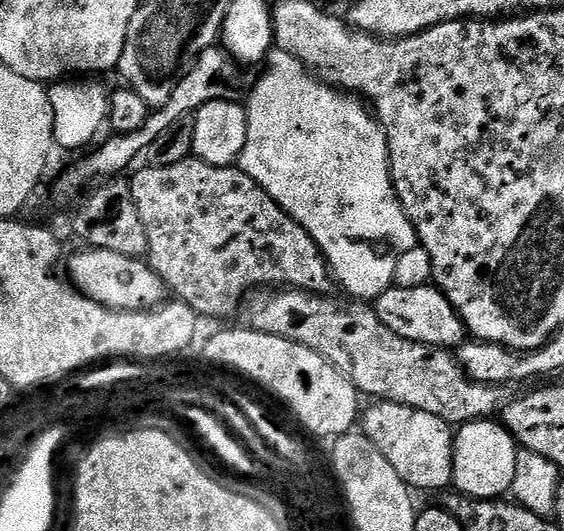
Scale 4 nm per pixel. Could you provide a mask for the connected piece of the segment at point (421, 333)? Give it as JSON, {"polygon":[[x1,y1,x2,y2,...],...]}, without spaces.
{"polygon":[[393,285,375,299,374,306,378,313,378,321,382,321,386,329,398,333,398,337,406,337,406,341,445,349,455,349,465,342,466,328,462,317,435,285,418,289,402,289]]}

